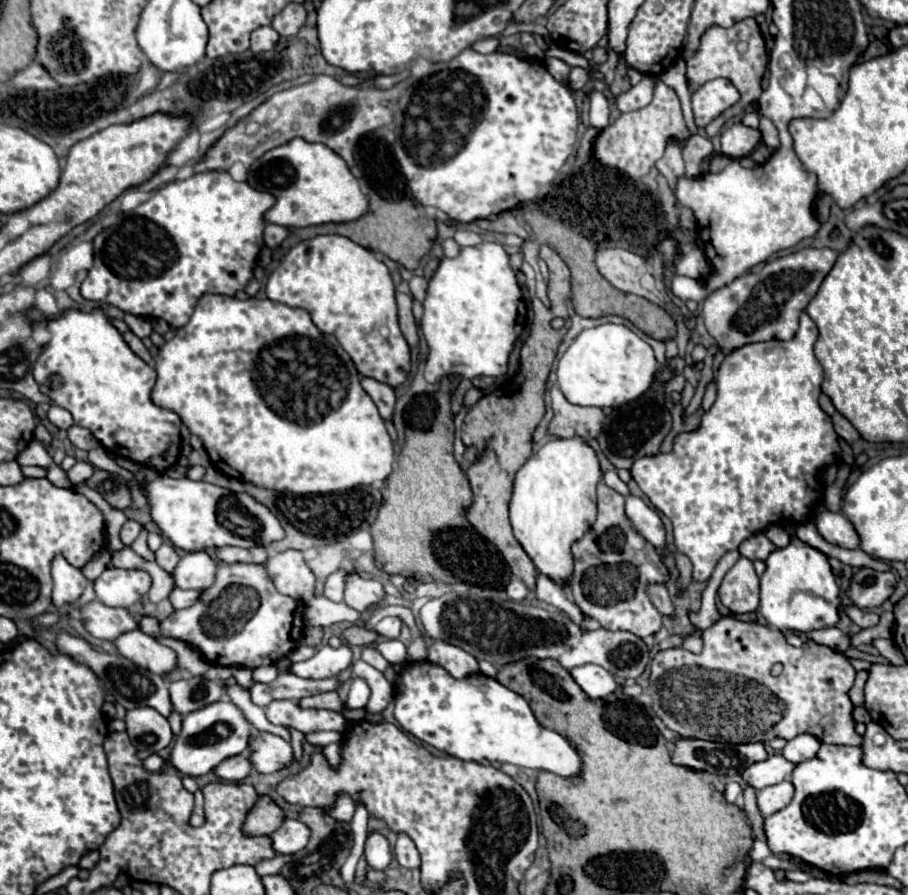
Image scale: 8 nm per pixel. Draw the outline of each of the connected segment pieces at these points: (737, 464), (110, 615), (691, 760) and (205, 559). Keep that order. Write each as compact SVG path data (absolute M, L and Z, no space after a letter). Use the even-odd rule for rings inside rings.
M803 312L801 314L801 324L799 324L799 332L783 342L783 340L769 340L769 342L755 342L755 344L745 344L737 350L733 350L731 354L725 356L725 360L721 362L719 370L717 370L717 400L711 406L709 412L703 414L701 420L701 428L697 432L691 434L679 434L675 438L675 446L671 454L657 454L655 458L639 458L639 462L635 462L635 466L631 468L631 476L633 480L639 484L639 488L645 492L645 496L651 500L651 504L661 510L667 518L671 518L673 522L673 536L675 536L675 546L681 554L685 554L691 564L693 564L693 578L703 582L709 580L711 572L715 570L719 558L723 554L727 554L729 550L737 550L739 544L749 538L755 532L765 530L769 524L775 522L803 522L807 520L807 514L811 514L813 506L819 504L819 500L823 498L823 484L819 480L819 472L823 466L827 466L829 462L835 460L835 452L839 450L839 436L833 430L831 418L821 410L819 406L819 396L821 396L821 382L823 382L823 366L819 364L819 360L813 354L813 344L817 340L817 326L815 322Z
M93 600L81 608L81 620L89 634L101 640L117 640L121 634L135 630L137 620L125 608L111 608Z
M677 736L677 740L669 742L669 750L671 750L671 762L675 762L677 766L685 766L695 772L709 772L709 774L723 774L723 776L735 776L735 774L739 774L739 770L743 772L747 766L767 758L767 750L765 750L763 742L725 744L725 742Z
M187 552L173 574L175 586L183 590L207 590L217 576L217 562L207 552Z

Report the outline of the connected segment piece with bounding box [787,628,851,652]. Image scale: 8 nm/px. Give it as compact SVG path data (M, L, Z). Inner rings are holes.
M823 628L823 630L811 630L807 634L801 634L801 632L787 632L787 634L797 634L801 638L807 638L807 640L813 640L817 644L823 644L823 646L829 646L837 652L845 652L847 648L851 648L849 644L849 636L845 632L841 632L839 628Z

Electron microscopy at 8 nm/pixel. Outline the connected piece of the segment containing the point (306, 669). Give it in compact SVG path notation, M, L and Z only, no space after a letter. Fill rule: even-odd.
M323 646L309 660L293 664L293 670L299 678L333 678L351 664L349 650L333 650Z

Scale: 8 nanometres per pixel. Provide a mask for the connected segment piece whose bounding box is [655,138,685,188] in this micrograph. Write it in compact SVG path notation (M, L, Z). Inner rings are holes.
M671 138L671 140L667 142L665 154L663 154L663 158L655 164L655 168L667 178L667 182L669 182L671 188L675 186L675 182L677 182L681 176L685 176L685 164L683 164L683 154L681 154L681 144L679 144L675 138Z

